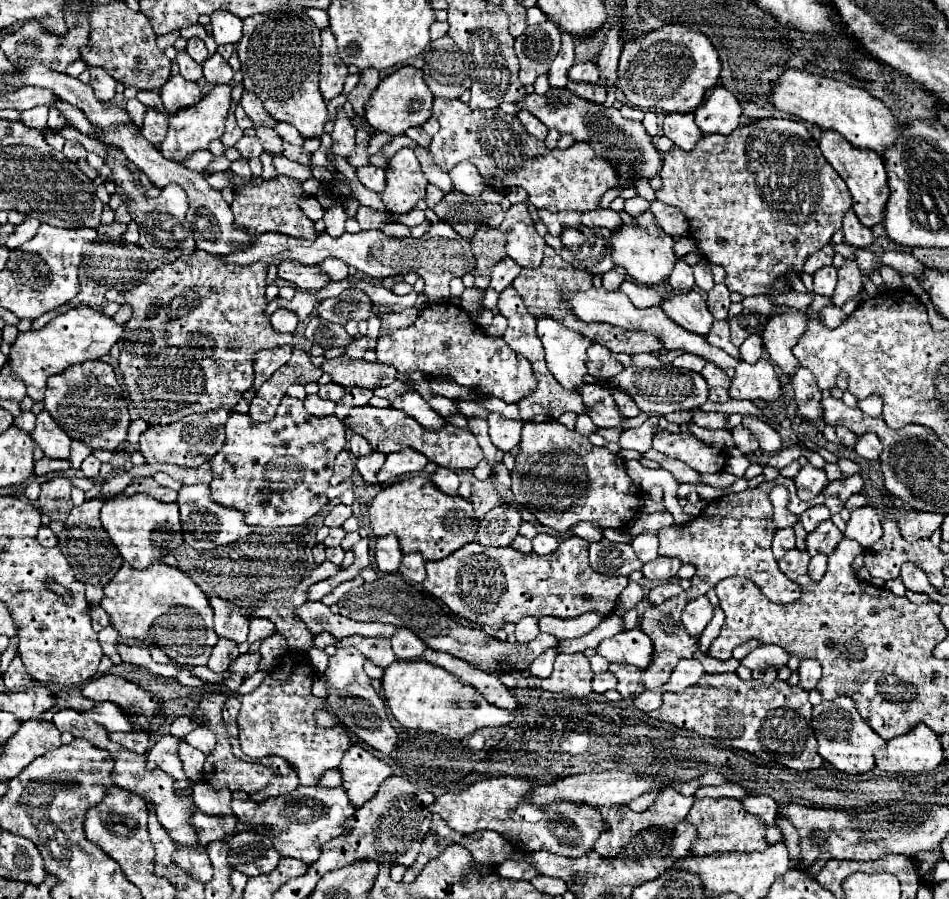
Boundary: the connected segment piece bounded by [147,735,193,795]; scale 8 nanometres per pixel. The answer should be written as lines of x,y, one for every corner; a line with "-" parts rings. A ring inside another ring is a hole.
163,735
153,749
147,753
147,767
159,767
165,773
169,773
173,779
177,779
175,787
179,787
179,791
183,791
183,795
191,795
191,783
183,773
179,755
177,755
177,737
173,735

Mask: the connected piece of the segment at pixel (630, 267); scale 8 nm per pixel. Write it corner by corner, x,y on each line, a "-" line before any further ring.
649,210
637,217
635,224
623,223
623,227
619,231
613,231
613,237
611,237
613,263
625,267
629,277
641,285
659,285
669,279
677,263
677,255
673,247
675,247
673,237
667,235
661,227
657,227

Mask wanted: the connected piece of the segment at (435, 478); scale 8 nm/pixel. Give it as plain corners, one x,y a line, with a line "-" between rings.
439,467
433,475
431,481
447,495
457,495
457,485
459,485
459,475
455,471
447,471
443,467

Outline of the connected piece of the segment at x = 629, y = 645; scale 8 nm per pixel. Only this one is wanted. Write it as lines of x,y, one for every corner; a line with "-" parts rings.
635,627
634,630
617,638
604,639
596,651
607,661
625,661
629,665
637,665
645,669
651,661
653,643
640,627

